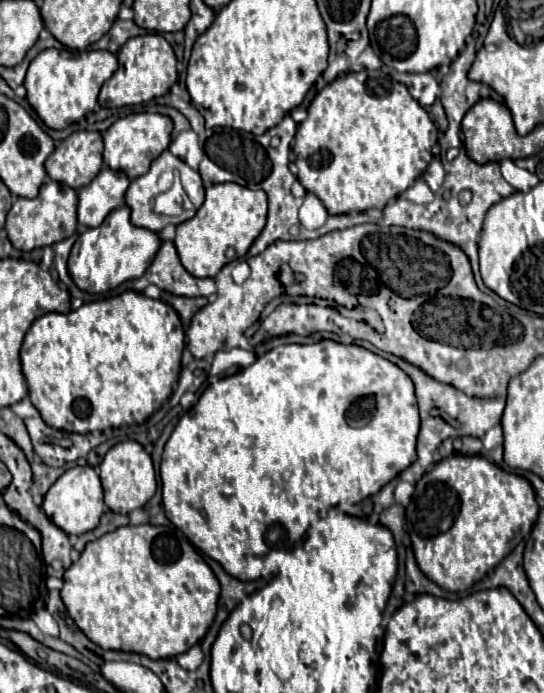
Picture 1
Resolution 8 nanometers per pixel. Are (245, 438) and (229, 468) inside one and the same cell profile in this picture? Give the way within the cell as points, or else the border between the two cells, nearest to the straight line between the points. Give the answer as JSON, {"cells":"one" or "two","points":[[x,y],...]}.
{"cells":"one","points":[[227,455]]}

